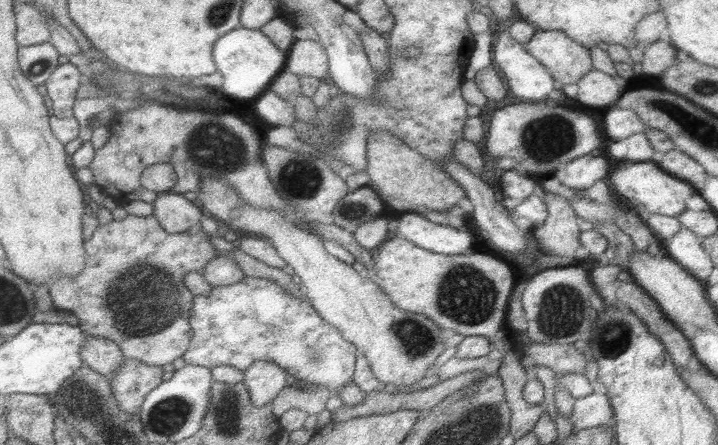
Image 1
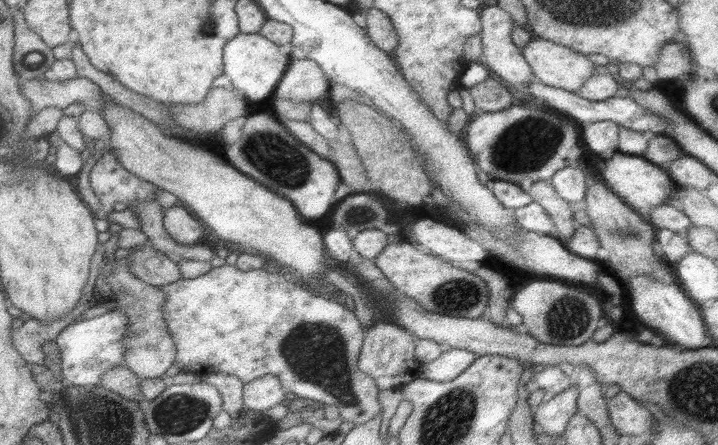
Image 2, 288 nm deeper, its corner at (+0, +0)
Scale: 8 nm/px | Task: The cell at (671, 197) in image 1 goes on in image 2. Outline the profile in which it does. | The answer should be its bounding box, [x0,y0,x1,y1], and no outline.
[601,152,679,218]

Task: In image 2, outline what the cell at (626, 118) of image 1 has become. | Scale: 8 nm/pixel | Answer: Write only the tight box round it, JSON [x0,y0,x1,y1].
[581,122,619,158]

